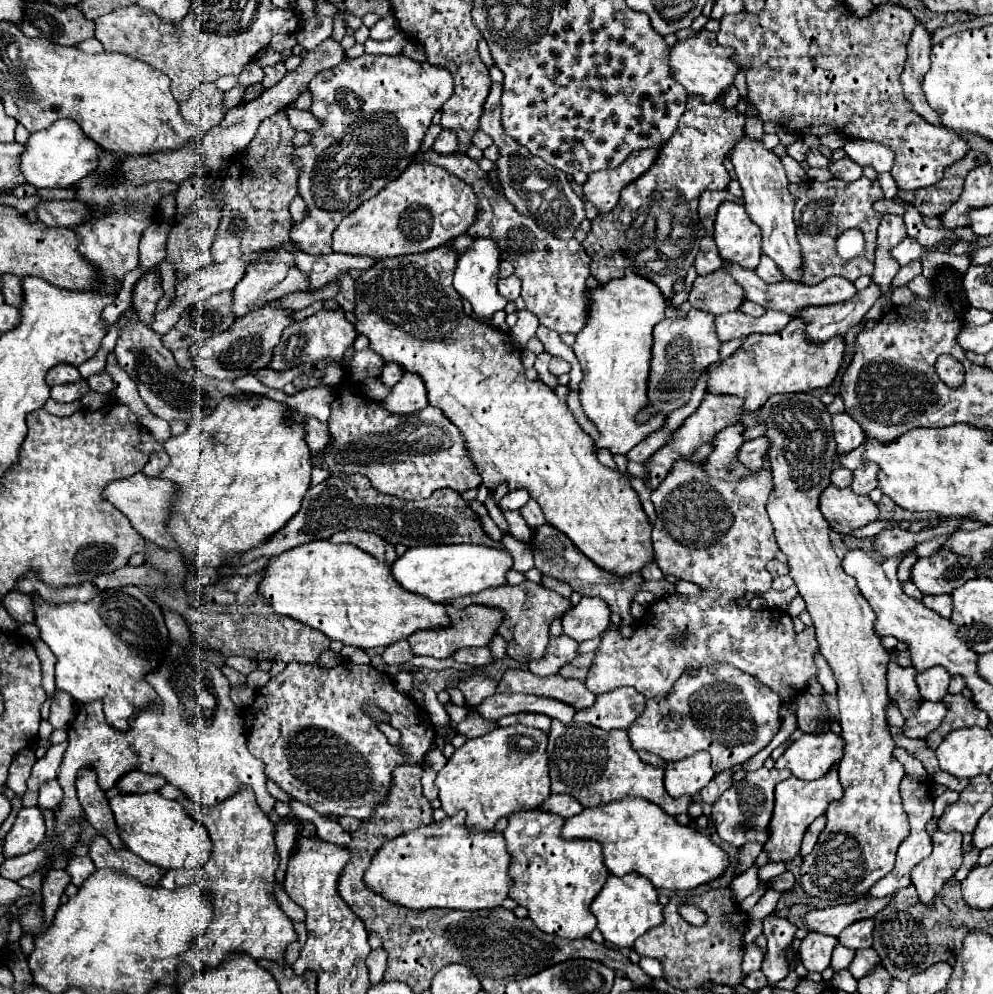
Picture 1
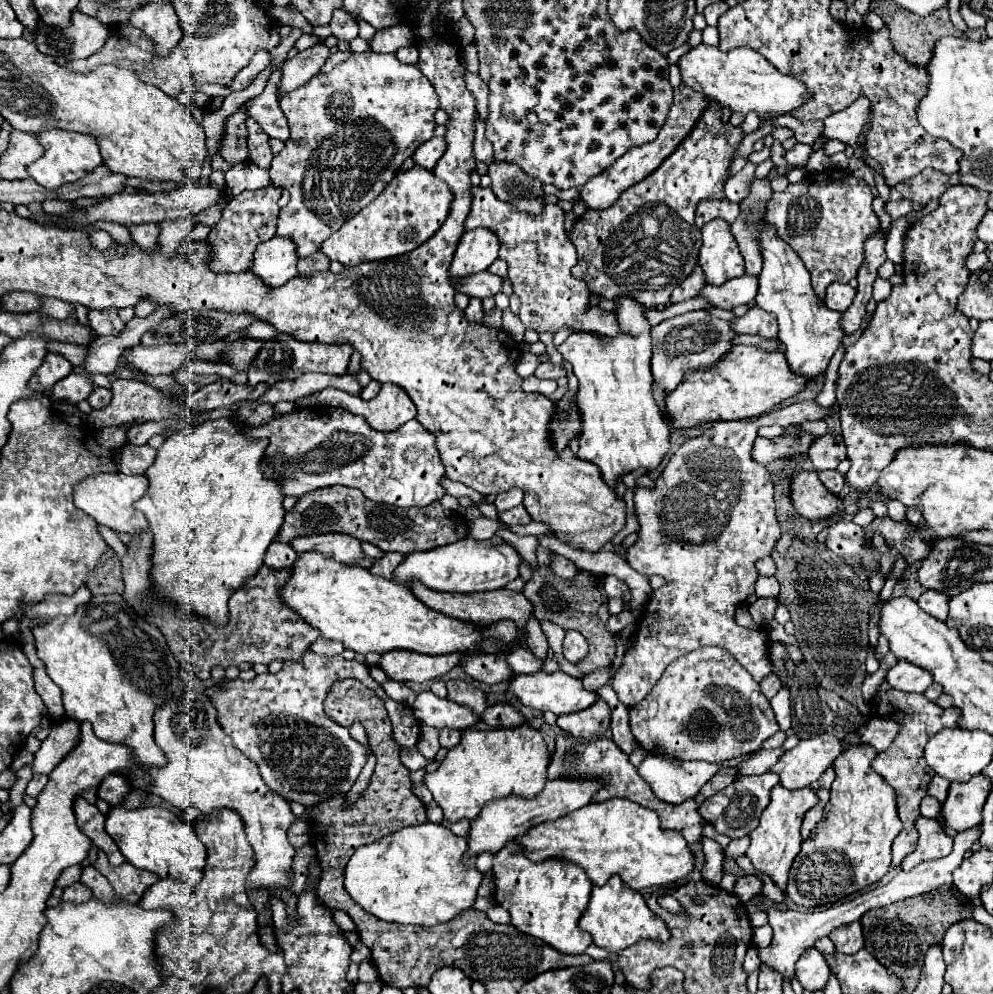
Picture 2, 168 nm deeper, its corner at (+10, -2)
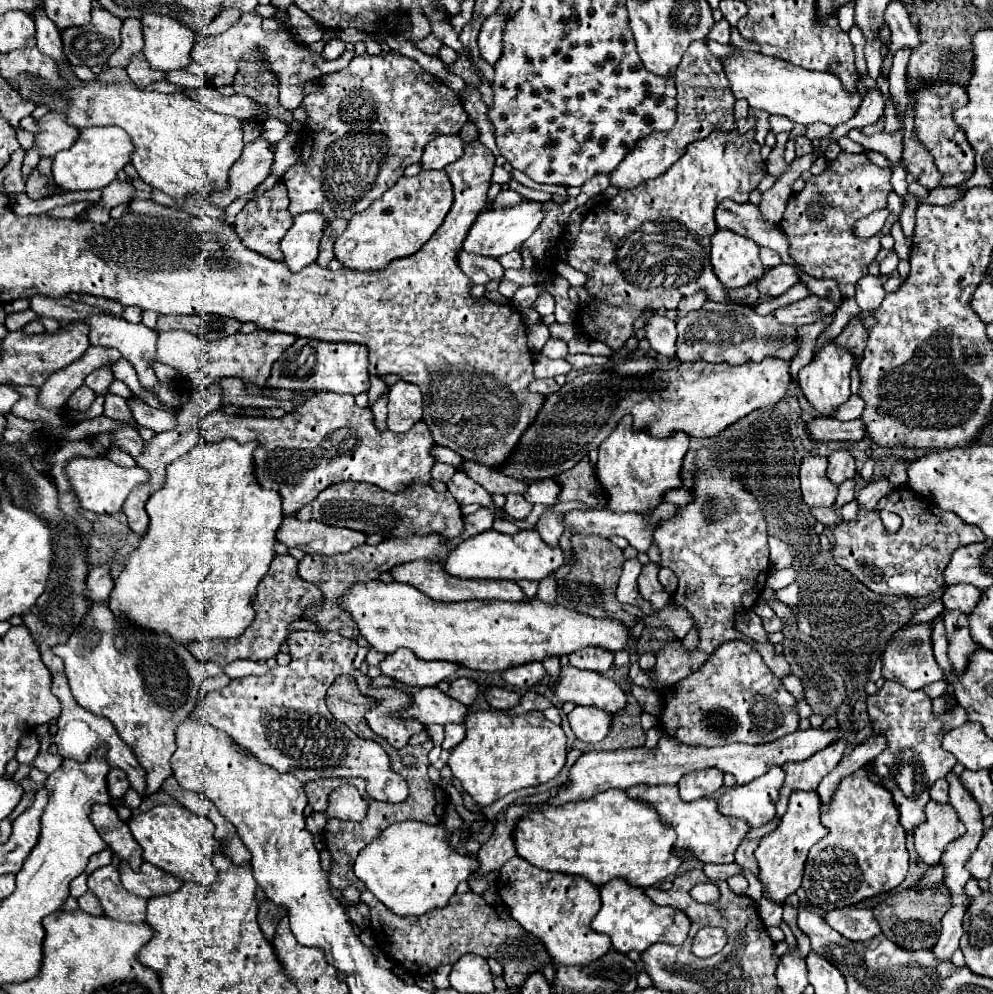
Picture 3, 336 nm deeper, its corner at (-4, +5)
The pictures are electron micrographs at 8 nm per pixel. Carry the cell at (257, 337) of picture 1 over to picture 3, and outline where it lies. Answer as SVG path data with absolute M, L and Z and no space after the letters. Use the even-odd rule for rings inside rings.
M94 315L86 319L86 323L89 325L90 344L98 347L116 347L122 353L122 357L134 365L142 387L152 392L158 383L152 371L152 363L156 361L156 331L148 329L144 323L128 323L122 317L114 317L114 315Z

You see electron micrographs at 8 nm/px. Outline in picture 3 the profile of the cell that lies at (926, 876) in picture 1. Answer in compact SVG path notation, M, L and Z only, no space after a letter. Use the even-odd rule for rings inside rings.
M930 799L924 813L926 821L920 823L920 827L914 827L912 831L914 847L924 863L936 865L942 857L944 847L956 837L964 835L966 827L964 823L960 823L950 803L936 803Z

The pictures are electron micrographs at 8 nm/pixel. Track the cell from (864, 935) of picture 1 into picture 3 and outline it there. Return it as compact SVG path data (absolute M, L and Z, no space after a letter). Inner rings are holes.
M870 909L824 911L824 921L850 941L868 941L880 933L880 925Z

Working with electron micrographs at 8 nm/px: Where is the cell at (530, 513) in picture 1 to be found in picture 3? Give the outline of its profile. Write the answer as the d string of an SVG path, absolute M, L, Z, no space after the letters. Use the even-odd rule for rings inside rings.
M510 493L510 495L506 497L504 509L506 509L506 513L508 513L510 517L514 517L514 519L524 519L524 517L528 517L528 513L532 511L532 505L530 505L528 501L524 501L522 495Z

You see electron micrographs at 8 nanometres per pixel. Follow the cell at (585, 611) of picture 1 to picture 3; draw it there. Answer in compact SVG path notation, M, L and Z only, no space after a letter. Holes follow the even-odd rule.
M586 647L584 651L576 651L570 657L570 665L576 669L586 669L586 671L596 671L604 673L610 669L614 655L610 651L598 649L598 647Z

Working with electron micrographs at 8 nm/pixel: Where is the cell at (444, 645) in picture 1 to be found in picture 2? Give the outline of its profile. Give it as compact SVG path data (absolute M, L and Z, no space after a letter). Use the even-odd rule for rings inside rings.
M392 650L390 654L382 654L380 668L398 682L426 682L450 672L460 658L462 654L428 656L410 654L410 650Z

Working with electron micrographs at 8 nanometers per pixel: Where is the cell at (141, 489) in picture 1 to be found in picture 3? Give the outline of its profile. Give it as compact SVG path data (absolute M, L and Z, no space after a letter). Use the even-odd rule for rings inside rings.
M74 457L72 461L66 463L64 473L70 481L72 491L78 495L78 501L82 505L82 509L92 511L92 513L118 513L122 511L122 505L126 501L126 497L130 495L130 491L134 487L138 487L140 483L148 481L148 471L144 471L142 467L120 467L116 463L112 463L106 457Z

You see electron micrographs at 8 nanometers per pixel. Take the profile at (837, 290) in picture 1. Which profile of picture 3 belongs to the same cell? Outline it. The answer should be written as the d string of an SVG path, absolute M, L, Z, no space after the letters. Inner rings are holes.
M864 275L864 279L860 279L856 285L856 301L862 311L876 311L884 295L886 291L882 287L882 281L876 275Z

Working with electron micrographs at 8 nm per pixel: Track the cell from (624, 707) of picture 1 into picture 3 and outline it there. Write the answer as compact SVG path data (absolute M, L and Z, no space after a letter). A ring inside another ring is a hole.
M576 707L570 715L570 727L574 735L584 743L598 743L610 729L612 715L596 707Z

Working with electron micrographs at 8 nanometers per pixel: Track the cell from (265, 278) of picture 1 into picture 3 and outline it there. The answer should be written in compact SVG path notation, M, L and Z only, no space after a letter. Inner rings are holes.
M314 211L294 217L294 225L280 241L284 263L290 267L290 271L300 271L316 261L324 225L326 225L324 215Z

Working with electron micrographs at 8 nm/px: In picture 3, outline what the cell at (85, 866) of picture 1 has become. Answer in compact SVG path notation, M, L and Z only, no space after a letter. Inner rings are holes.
M92 891L84 893L84 895L78 899L78 903L80 903L80 909L82 909L84 913L90 913L90 915L102 915L102 907L100 907L100 903L98 903L98 899L94 897Z

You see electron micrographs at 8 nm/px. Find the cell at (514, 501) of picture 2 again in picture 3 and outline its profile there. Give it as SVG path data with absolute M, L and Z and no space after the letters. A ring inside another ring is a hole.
M542 479L542 481L530 483L528 491L524 493L524 499L530 503L556 505L558 495L560 495L560 483L556 483L556 479Z

